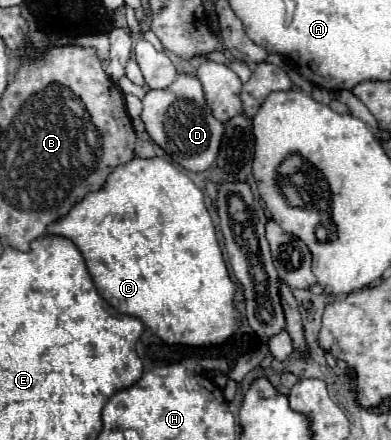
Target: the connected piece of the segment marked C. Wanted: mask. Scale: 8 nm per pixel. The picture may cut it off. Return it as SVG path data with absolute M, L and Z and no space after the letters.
M136 157L116 167L100 191L86 195L66 217L52 223L46 233L70 239L80 249L92 281L106 303L122 315L138 317L164 343L202 347L224 343L234 335L238 327L238 315L232 305L236 285L228 277L204 195L170 161L162 157Z

